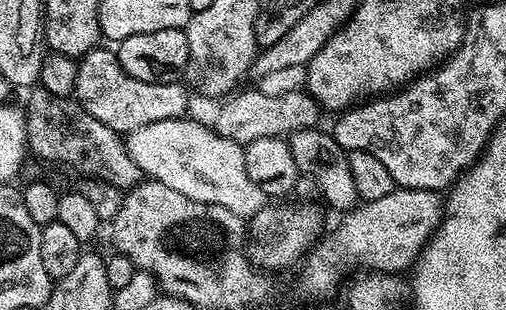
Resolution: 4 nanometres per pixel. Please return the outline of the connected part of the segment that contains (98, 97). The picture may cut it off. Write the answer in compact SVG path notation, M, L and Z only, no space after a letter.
M112 49L87 51L78 62L74 98L84 107L85 116L112 131L131 133L154 121L179 119L187 112L184 111L188 107L187 94L189 95L189 92L185 84L180 81L155 83L130 77L130 73L122 69L122 65L116 59L115 50Z

